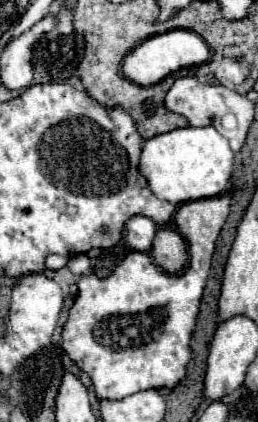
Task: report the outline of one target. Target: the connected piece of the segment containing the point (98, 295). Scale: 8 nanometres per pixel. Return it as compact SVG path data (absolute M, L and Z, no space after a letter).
M231 195L211 197L205 201L187 201L175 211L173 223L179 235L187 241L189 253L189 263L181 275L165 273L159 265L155 265L149 253L131 251L109 277L99 279L97 275L83 275L79 281L79 293L69 311L69 321L63 327L63 349L79 369L89 373L99 399L123 399L149 387L173 389L183 379L191 359L189 341L197 323L199 301L211 269L215 241L229 215L229 201Z

